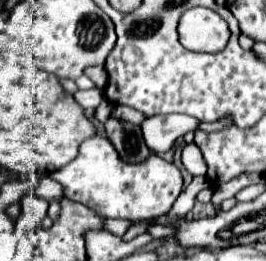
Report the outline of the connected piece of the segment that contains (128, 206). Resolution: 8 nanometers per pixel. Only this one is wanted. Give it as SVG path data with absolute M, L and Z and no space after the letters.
M94 135L80 145L78 157L70 161L70 165L50 173L50 177L62 185L66 199L84 203L104 217L134 221L168 213L182 189L182 175L174 163L168 163L158 155L150 155L142 165L126 165L108 139Z

